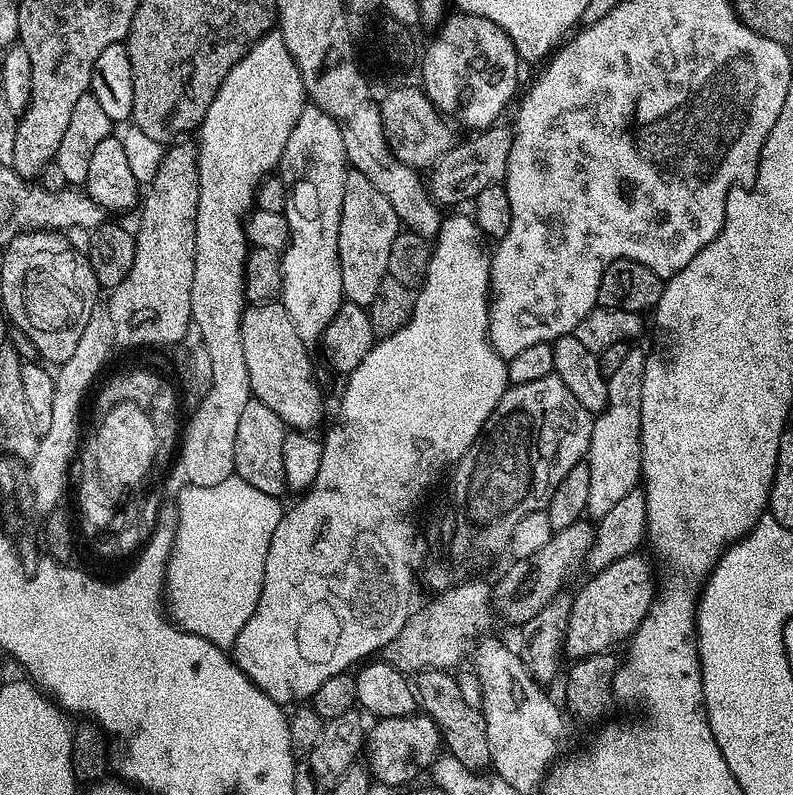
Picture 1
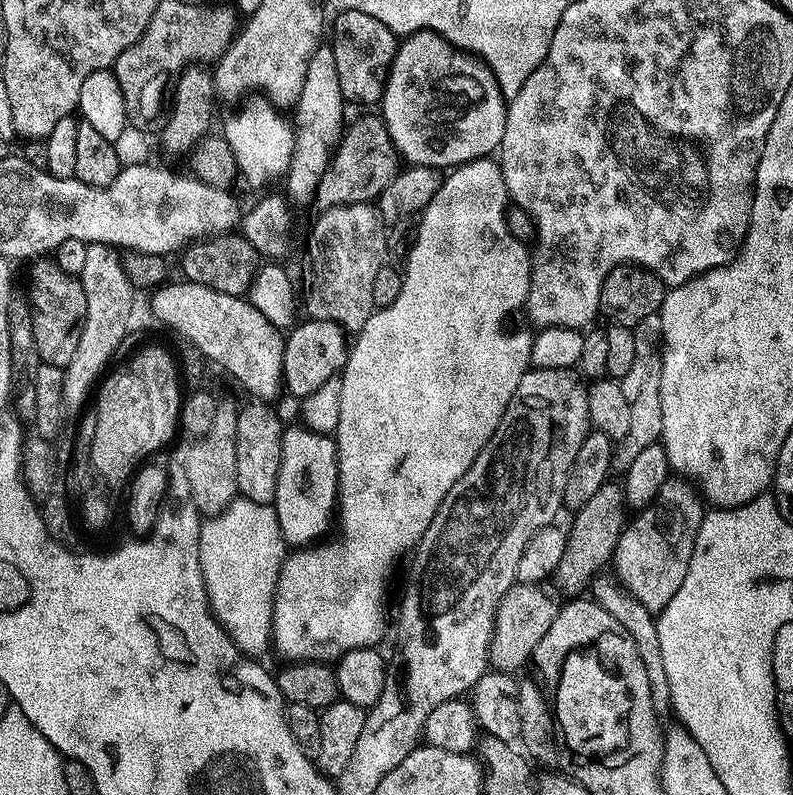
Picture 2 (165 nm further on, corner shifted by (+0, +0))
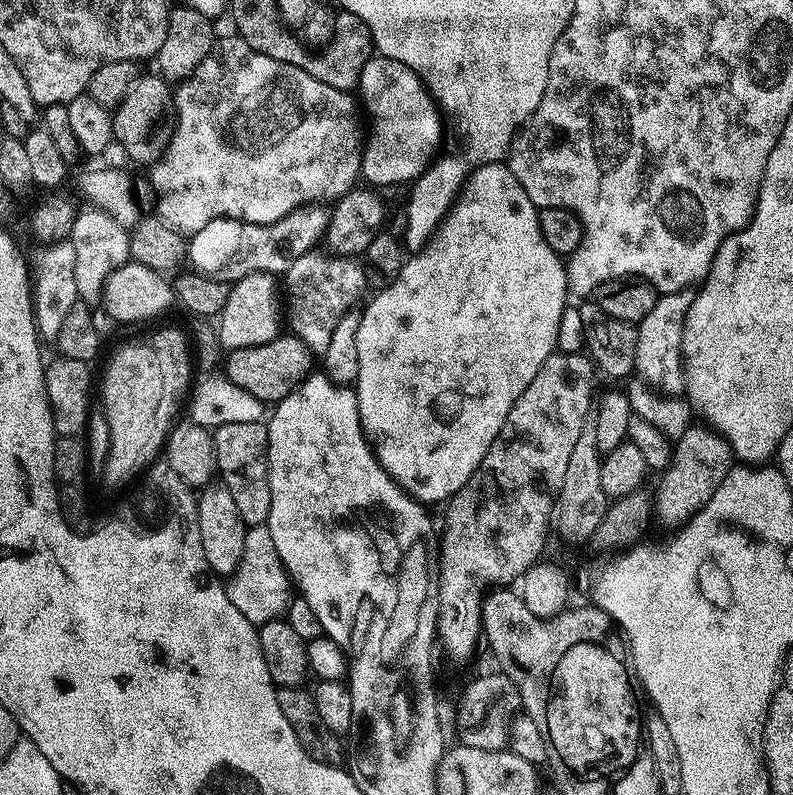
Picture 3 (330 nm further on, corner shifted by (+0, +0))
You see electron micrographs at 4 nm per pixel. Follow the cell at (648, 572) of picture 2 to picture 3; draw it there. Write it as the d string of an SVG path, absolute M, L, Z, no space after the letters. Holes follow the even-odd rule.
M689 426L686 434L682 434L682 438L675 441L672 461L663 469L661 476L664 477L656 488L654 516L664 524L687 524L704 509L706 502L710 502L714 490L718 490L718 486L734 468L732 448L727 441L706 426L696 427Z

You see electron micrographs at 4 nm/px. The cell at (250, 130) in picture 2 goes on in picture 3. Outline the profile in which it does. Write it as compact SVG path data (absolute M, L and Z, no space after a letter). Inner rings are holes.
M229 34L228 37L217 39L212 45L210 54L202 60L198 70L187 80L179 83L176 92L176 130L171 133L170 143L164 155L155 164L151 165L152 184L160 195L159 219L167 222L181 234L191 234L202 230L212 219L228 217L230 219L244 220L252 224L272 224L278 222L283 216L290 214L297 208L315 205L317 202L327 201L324 192L332 192L332 188L340 188L340 184L328 184L332 176L324 176L328 172L328 164L336 168L346 158L344 147L348 144L348 99L349 93L334 90L334 86L326 86L326 82L318 82L306 70L298 66L290 66L286 62L278 62L266 54L252 52L250 46L241 36Z

